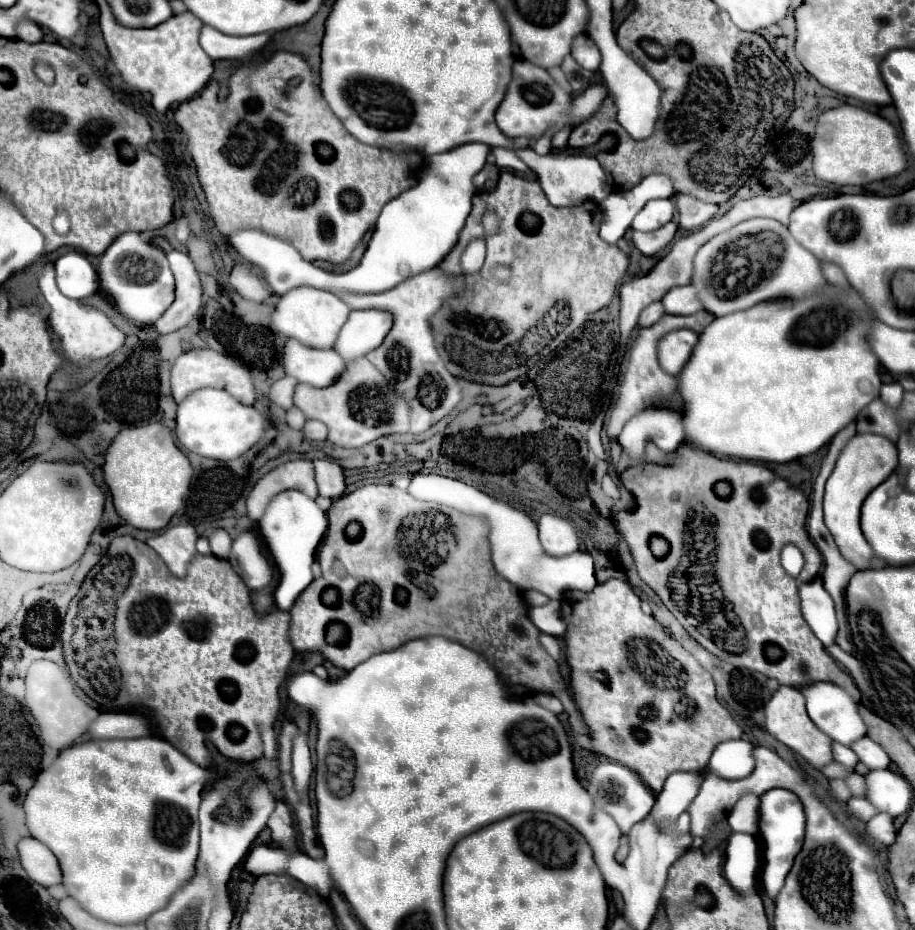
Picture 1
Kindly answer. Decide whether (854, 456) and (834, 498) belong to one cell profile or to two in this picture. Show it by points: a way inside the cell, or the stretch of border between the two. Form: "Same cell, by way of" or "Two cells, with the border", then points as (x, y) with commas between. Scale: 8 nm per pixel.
Same cell, by way of (847, 478)

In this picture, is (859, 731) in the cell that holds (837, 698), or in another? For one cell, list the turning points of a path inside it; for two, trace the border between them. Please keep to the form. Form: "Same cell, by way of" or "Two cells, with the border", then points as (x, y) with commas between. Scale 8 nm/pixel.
Same cell, by way of (848, 713)

